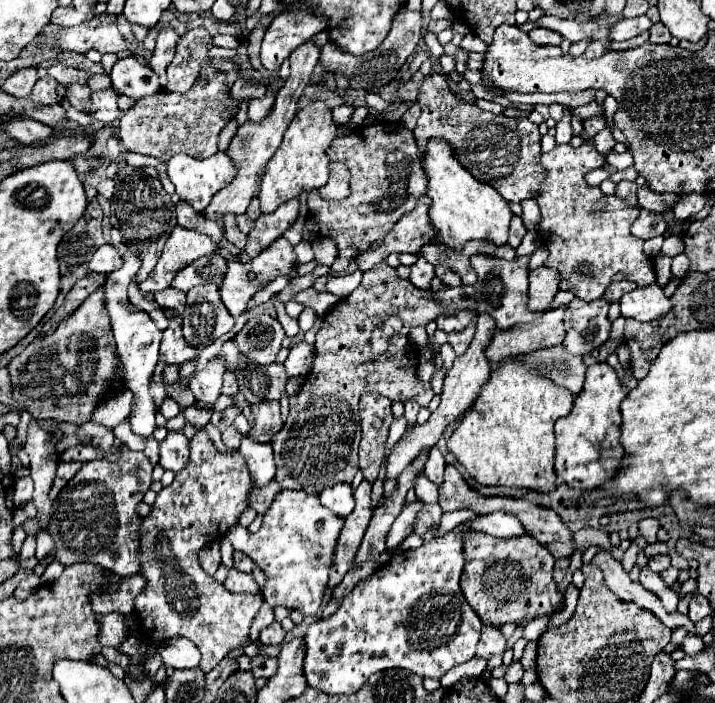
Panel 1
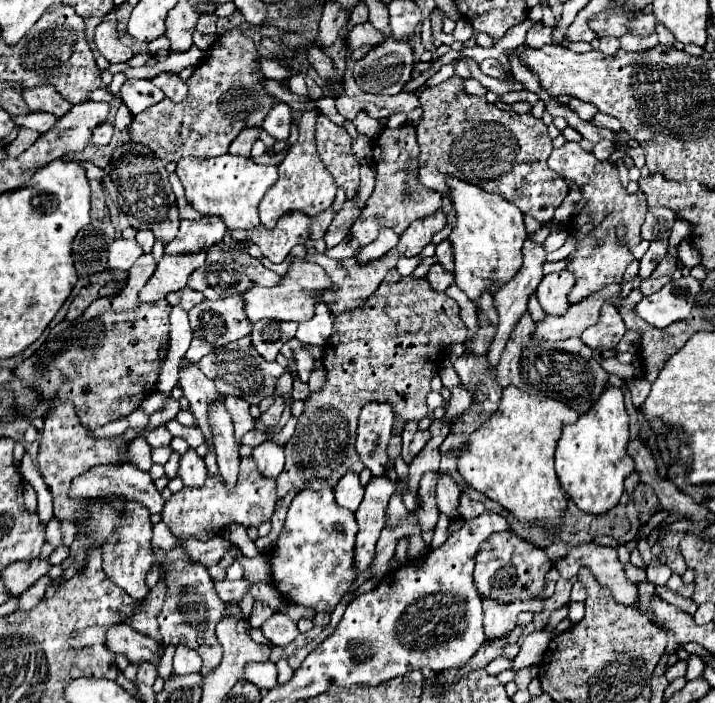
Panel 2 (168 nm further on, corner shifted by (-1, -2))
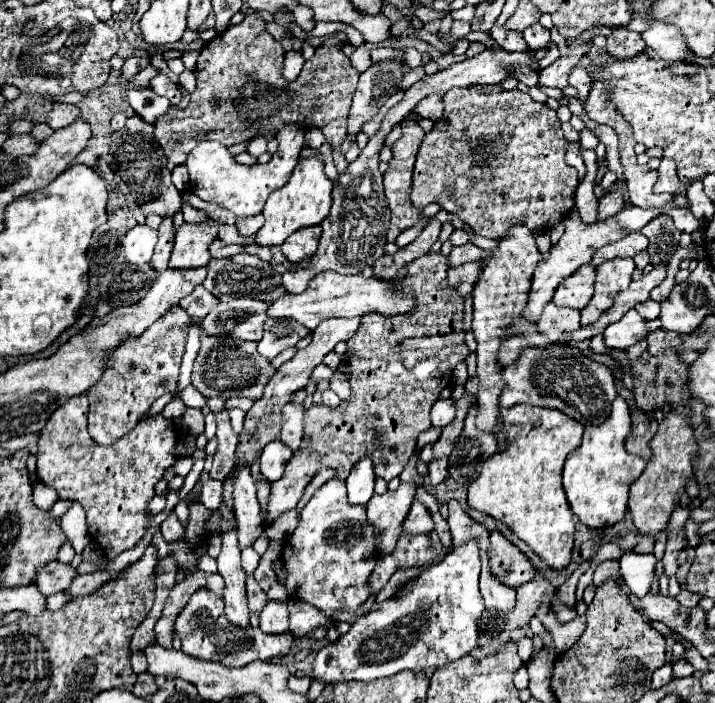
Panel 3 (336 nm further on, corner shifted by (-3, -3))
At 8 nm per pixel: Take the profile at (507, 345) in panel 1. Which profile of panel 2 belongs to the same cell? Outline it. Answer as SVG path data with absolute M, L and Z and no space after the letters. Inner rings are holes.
M608 285L606 289L594 293L594 297L582 299L580 303L572 303L570 309L560 315L546 315L542 321L536 323L534 341L560 341L560 339L570 339L570 337L578 337L584 329L588 329L590 325L594 325L594 321L598 321L598 313L604 301L612 301L616 303L616 299L620 297L620 285Z

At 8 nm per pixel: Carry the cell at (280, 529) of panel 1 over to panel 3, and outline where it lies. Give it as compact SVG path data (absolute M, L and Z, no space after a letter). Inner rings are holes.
M332 478L316 490L300 512L298 528L284 542L282 562L288 570L286 590L292 600L304 600L324 614L338 610L356 612L370 596L366 584L374 570L376 554L374 526L366 518L366 506L350 504L346 484Z

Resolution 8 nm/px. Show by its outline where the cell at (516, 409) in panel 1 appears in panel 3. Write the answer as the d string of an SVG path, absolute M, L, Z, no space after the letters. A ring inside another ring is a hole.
M514 406L504 412L504 428L512 444L508 450L494 454L482 464L480 476L468 488L468 504L506 524L548 568L564 570L570 564L576 522L562 490L562 466L580 446L584 426L572 422L572 418L560 414L560 410Z

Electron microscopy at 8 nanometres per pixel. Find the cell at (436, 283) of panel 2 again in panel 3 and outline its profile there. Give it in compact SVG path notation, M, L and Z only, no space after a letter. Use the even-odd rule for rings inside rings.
M470 262L470 264L458 266L458 268L450 268L448 270L450 286L454 286L458 290L458 294L462 294L462 296L472 294L474 284L480 278L480 268L482 268L480 262Z

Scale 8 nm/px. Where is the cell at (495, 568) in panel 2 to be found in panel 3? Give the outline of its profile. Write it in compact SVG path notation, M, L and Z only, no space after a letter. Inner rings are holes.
M498 530L490 534L488 556L490 556L492 574L496 574L500 582L508 582L508 586L512 588L522 586L536 574L532 568L532 562L512 542L508 542Z

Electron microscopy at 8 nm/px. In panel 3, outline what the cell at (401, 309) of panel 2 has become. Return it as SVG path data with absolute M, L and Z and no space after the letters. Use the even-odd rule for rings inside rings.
M430 252L424 258L418 258L418 262L412 262L408 266L408 274L402 280L404 290L416 294L418 306L408 312L408 314L398 314L398 316L376 316L376 314L366 314L360 320L358 330L354 336L346 342L350 356L350 366L352 366L352 398L342 402L336 410L328 406L312 406L306 410L304 418L304 438L300 444L300 450L294 452L292 460L286 466L284 476L270 486L270 498L266 506L266 516L264 524L272 524L276 518L280 518L284 512L294 510L298 500L302 498L304 488L312 480L312 476L322 468L322 466L332 466L338 472L340 480L348 478L350 468L364 456L372 454L376 462L375 493L384 494L388 490L387 482L392 478L400 476L404 470L406 462L410 456L416 452L416 438L424 430L428 430L430 424L430 408L434 402L440 398L442 388L452 384L452 372L458 362L466 360L470 354L466 342L464 342L464 298L448 284L446 272L450 268L448 256L440 252Z

